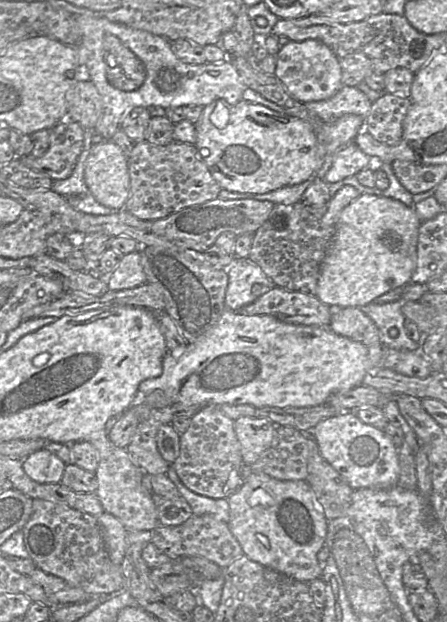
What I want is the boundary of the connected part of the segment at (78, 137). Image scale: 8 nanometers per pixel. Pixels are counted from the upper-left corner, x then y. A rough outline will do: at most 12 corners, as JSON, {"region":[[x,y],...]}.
{"region":[[63,120],[50,129],[41,157],[21,163],[53,181],[68,178],[83,151],[85,129]]}

